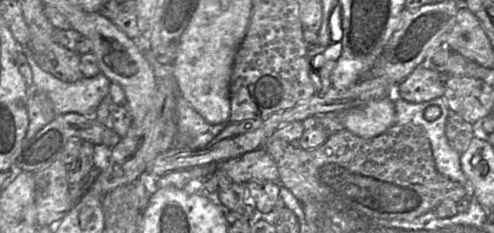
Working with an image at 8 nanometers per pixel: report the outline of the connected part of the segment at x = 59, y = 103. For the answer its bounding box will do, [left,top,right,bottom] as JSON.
[22,46,111,118]

